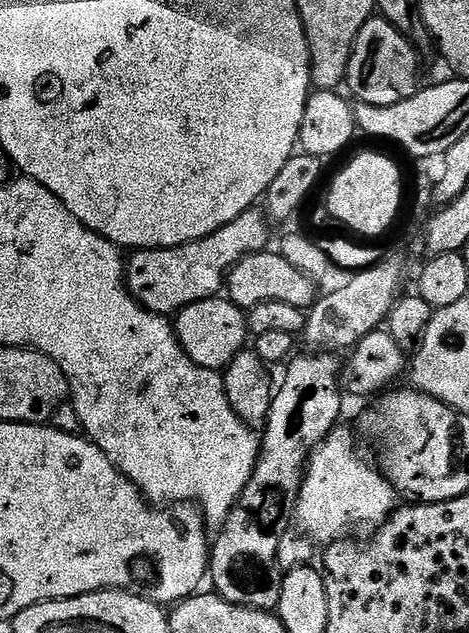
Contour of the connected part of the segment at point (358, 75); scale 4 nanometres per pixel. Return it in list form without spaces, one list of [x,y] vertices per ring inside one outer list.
[[[383,18],[368,20],[366,26],[362,26],[352,51],[346,81],[346,88],[349,88],[347,91],[353,97],[356,95],[355,99],[359,103],[370,106],[394,106],[398,102],[406,102],[406,98],[414,95],[422,84],[420,81],[420,60],[416,57],[416,52],[418,52],[417,45],[406,39],[389,20]]]

